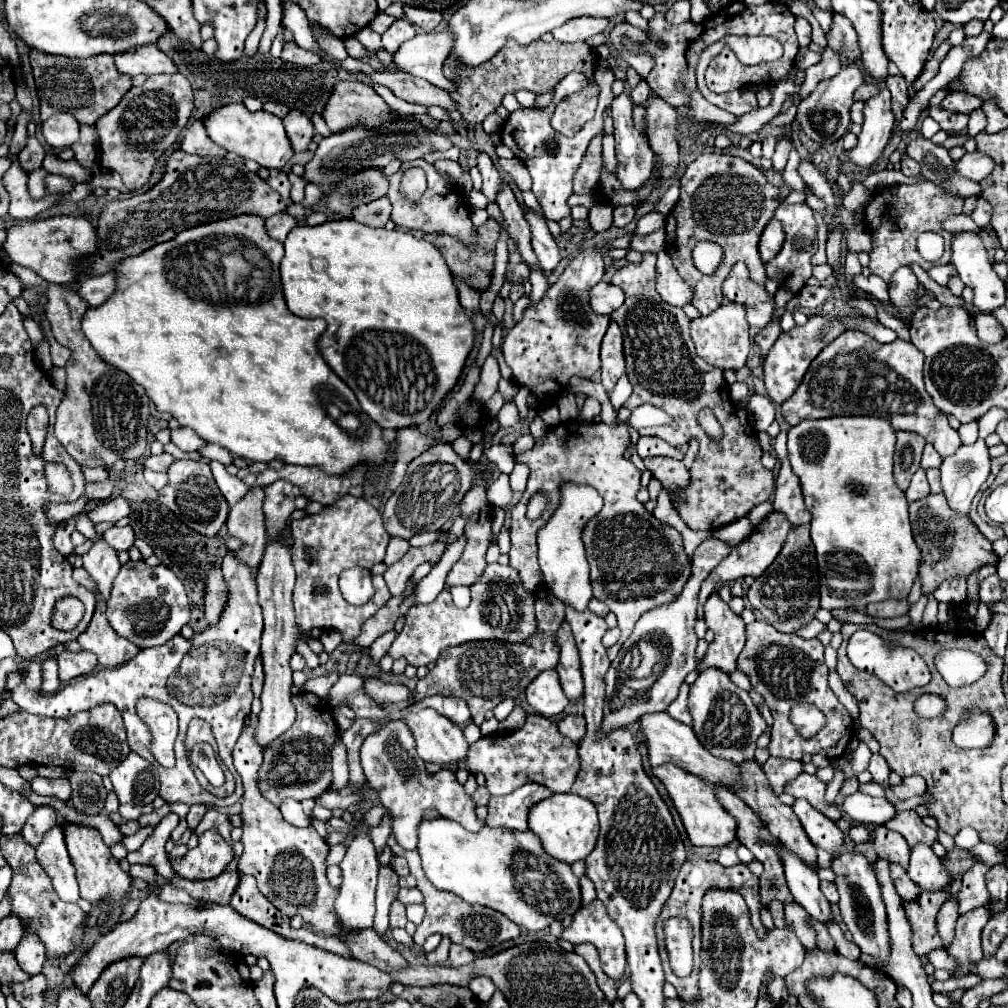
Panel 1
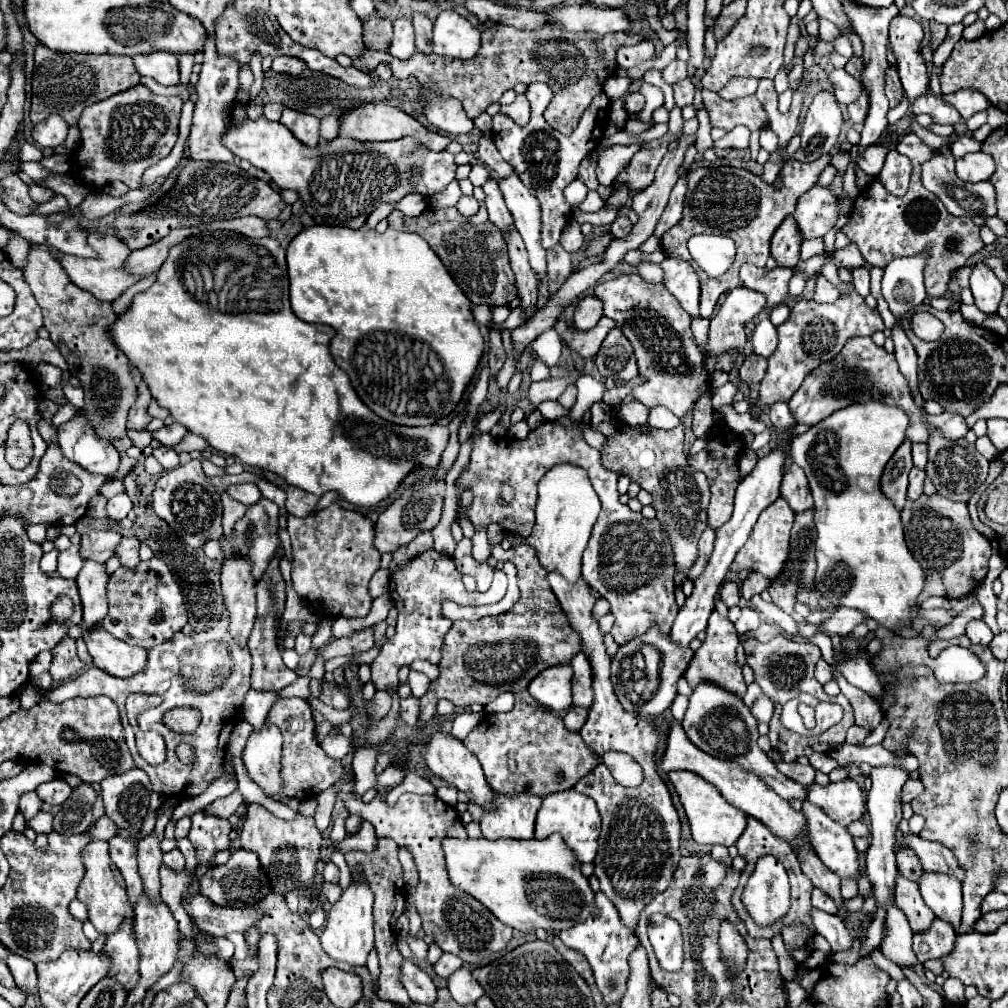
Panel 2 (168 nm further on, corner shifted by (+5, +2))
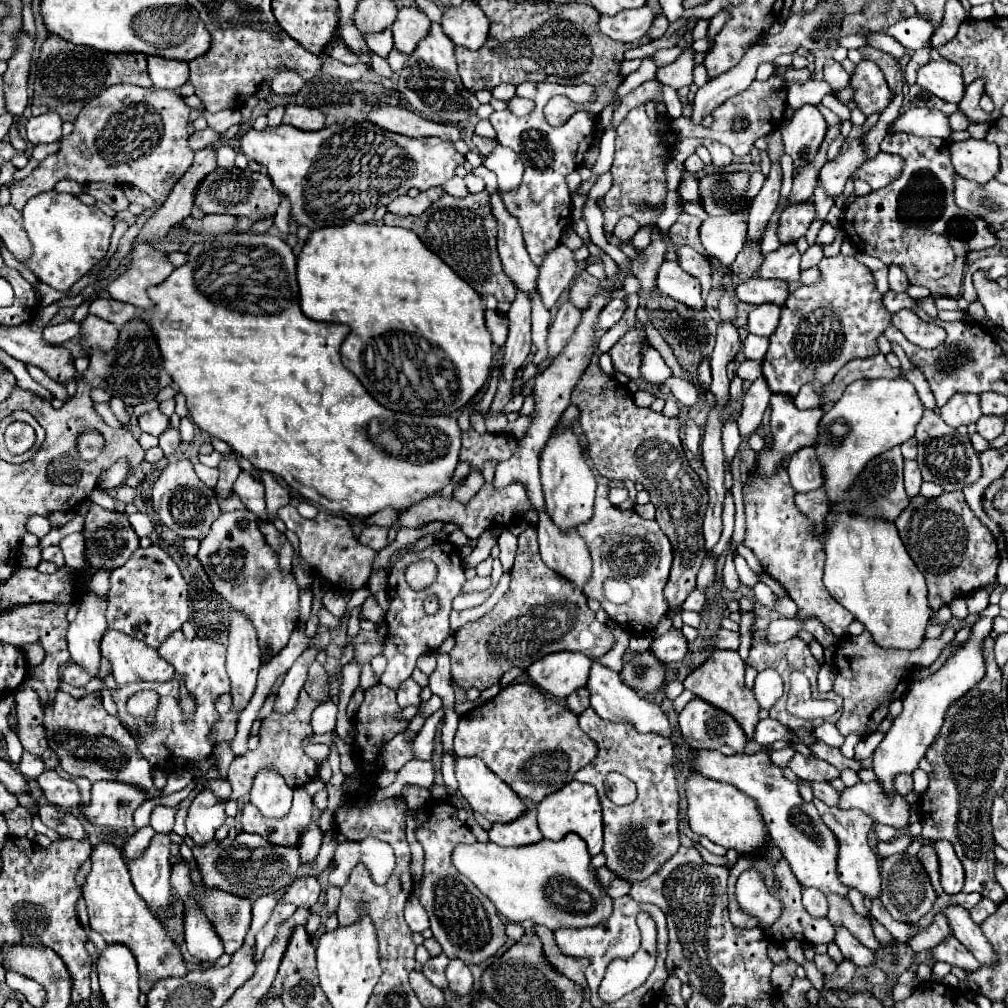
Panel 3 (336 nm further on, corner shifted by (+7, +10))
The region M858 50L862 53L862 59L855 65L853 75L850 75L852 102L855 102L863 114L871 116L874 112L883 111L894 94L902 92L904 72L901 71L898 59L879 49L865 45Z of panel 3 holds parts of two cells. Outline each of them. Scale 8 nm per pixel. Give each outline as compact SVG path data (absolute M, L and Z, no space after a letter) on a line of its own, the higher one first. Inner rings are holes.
M869 45L861 46L858 50L862 53L862 59L872 61L879 66L893 95L902 92L904 72L901 71L898 59Z
M861 59L850 75L852 102L866 116L883 111L894 96L879 66L872 61Z

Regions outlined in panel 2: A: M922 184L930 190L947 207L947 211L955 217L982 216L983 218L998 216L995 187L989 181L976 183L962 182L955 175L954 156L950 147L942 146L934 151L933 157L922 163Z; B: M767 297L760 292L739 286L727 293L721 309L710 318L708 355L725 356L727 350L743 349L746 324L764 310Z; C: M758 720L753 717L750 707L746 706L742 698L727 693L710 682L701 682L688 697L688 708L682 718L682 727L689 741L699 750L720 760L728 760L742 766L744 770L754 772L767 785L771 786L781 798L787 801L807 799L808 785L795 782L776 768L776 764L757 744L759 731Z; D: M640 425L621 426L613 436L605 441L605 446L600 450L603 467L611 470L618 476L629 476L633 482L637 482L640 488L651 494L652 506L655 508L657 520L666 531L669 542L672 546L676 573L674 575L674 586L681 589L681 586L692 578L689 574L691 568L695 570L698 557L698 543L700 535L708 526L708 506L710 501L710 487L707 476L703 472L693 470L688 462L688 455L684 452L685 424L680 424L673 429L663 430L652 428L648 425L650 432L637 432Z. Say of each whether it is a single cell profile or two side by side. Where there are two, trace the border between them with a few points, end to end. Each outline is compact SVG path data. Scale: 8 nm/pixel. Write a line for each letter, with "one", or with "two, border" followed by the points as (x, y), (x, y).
A: one
B: one
C: one
D: one

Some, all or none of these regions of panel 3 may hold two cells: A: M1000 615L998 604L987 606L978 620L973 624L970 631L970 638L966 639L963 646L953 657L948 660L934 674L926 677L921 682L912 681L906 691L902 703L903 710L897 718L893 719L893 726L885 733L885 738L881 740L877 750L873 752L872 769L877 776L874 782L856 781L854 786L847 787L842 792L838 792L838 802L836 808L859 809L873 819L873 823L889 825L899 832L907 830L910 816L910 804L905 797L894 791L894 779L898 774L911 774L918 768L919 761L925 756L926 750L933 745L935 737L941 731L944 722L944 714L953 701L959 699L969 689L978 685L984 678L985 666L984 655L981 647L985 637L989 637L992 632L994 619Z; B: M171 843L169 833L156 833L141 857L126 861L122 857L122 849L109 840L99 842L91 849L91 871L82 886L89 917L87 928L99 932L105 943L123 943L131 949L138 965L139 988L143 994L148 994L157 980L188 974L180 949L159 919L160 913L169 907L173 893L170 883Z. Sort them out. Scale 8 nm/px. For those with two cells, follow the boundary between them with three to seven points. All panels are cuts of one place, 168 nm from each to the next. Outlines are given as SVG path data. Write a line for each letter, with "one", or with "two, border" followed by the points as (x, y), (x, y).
A: two, border (877, 781), (887, 795), (892, 795), (895, 792)
B: two, border (128, 861), (127, 869), (133, 889), (148, 909), (158, 918)

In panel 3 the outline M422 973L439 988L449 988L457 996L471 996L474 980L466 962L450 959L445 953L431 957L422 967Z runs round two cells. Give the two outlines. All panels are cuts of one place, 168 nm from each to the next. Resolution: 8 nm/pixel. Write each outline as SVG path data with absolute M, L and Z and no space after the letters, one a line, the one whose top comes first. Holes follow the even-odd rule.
M445 953L431 957L430 960L422 967L422 973L428 980L439 988L448 988L448 980L446 978L446 966L448 966L450 958Z
M450 959L446 966L446 978L449 990L457 996L471 996L474 992L473 975L466 962Z

